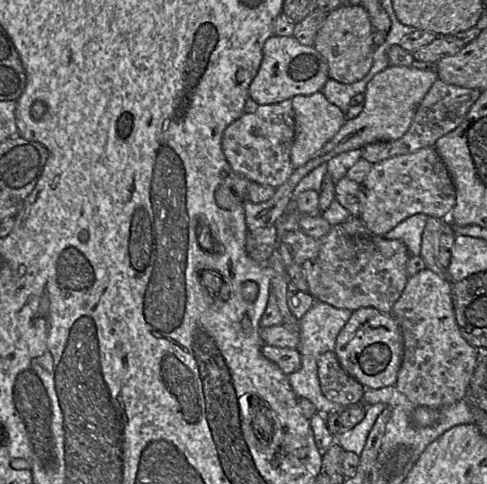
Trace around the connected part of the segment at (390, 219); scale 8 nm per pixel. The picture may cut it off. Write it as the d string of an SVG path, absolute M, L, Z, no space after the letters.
M434 147L397 155L379 163L359 184L359 218L369 234L383 236L403 220L415 215L446 219L456 202L456 191L449 171Z

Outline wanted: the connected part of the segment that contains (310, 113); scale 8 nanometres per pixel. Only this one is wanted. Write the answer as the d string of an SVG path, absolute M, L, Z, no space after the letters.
M321 92L297 95L291 98L295 118L295 138L290 152L294 169L305 165L340 130L345 122L344 113L330 103Z

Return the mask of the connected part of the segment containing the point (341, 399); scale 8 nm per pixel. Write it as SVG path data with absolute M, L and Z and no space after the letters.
M334 351L321 354L317 360L322 394L342 406L361 403L365 388L341 367Z

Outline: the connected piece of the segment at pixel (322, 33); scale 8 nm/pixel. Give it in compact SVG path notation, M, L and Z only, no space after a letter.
M340 5L330 11L320 26L314 47L325 59L329 79L342 84L352 84L364 78L373 64L373 28L362 5Z

